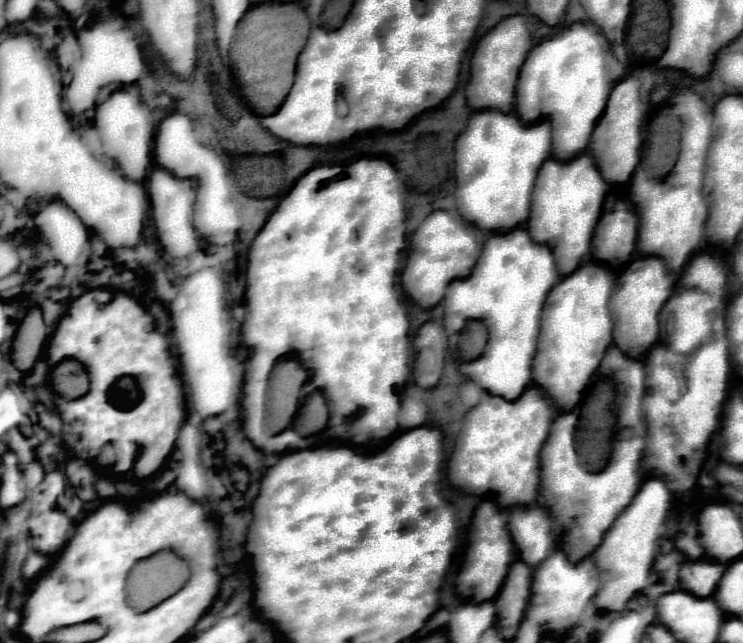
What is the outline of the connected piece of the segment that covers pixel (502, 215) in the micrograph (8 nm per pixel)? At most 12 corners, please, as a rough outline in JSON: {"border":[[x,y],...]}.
{"border":[[476,110],[454,146],[456,206],[522,224],[550,120]]}

